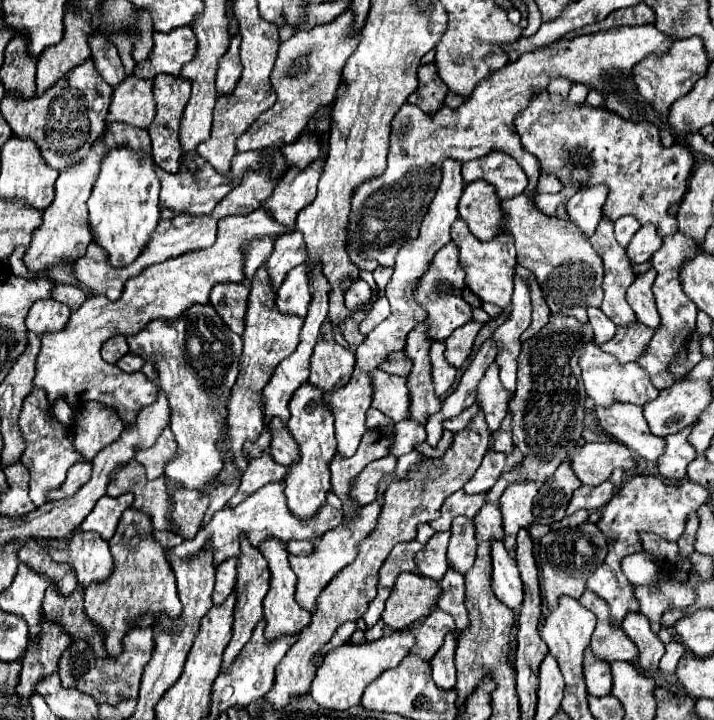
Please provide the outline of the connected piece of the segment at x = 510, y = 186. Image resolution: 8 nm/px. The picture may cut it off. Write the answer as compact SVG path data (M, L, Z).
M496 150L492 154L486 154L484 158L464 162L462 178L466 184L478 178L492 184L496 188L496 194L502 200L522 194L528 186L524 170L520 170L520 166L508 154L502 154Z

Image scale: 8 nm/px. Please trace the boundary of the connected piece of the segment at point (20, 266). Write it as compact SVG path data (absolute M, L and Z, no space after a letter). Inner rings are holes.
M16 246L16 248L14 248L14 252L12 252L12 254L10 254L10 258L8 258L8 266L10 266L10 270L14 275L29 278L30 274L28 274L28 270L26 270L26 266L24 266L24 262L22 260L25 251L26 247Z

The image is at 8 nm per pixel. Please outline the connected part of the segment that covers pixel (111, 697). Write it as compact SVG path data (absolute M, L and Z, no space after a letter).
M138 628L132 630L126 638L124 638L124 652L118 660L114 658L96 658L92 648L86 642L74 642L60 660L60 680L64 688L76 688L84 694L90 694L98 704L118 704L122 700L128 698L138 698L138 686L140 686L140 678L144 672L144 666L150 662L152 650L156 646L154 642L154 628Z

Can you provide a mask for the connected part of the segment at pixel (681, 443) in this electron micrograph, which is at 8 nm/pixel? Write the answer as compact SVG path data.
M684 428L682 432L664 438L666 448L664 454L658 458L658 468L666 480L680 482L682 478L686 478L686 468L696 458L696 450L688 442L690 432L692 428Z

